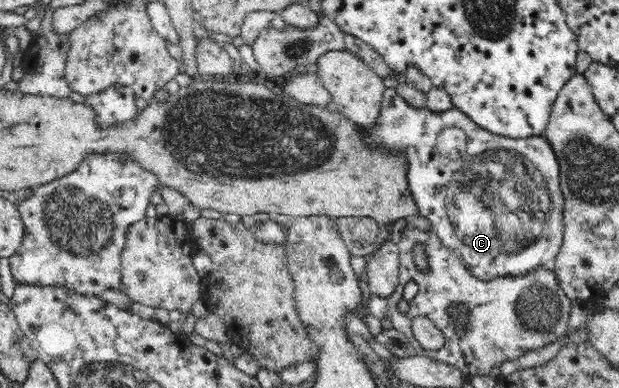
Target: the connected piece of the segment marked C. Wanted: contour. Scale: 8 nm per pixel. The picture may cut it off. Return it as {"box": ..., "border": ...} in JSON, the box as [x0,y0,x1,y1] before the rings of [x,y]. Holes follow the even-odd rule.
{"box":[365,88,564,282],"border":[[[387,88],[383,94],[380,116],[371,129],[366,129],[365,142],[371,146],[399,150],[406,155],[409,189],[418,205],[419,214],[430,220],[430,230],[435,231],[444,247],[451,249],[475,278],[492,282],[496,278],[518,278],[525,276],[528,270],[550,270],[555,266],[563,242],[564,197],[559,185],[558,161],[544,135],[515,139],[492,134],[476,125],[461,110],[452,108],[435,113],[428,107],[414,108],[400,97],[397,89]],[[450,126],[462,128],[468,136],[468,156],[456,174],[452,174],[452,166],[446,158],[432,154],[436,136]]]}

